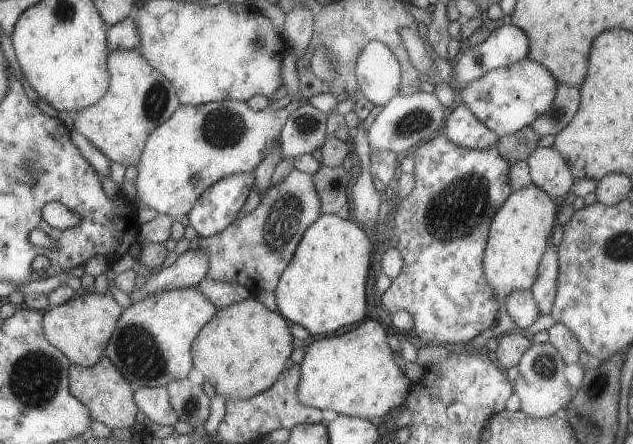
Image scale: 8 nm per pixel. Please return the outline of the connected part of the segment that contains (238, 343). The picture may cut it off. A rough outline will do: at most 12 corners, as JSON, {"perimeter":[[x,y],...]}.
{"perimeter":[[217,308],[192,341],[215,394],[272,386],[291,356],[281,314]]}

